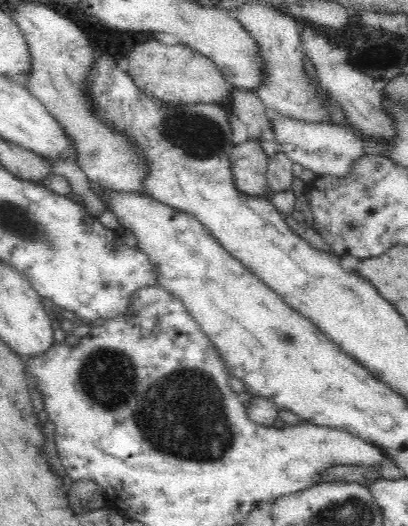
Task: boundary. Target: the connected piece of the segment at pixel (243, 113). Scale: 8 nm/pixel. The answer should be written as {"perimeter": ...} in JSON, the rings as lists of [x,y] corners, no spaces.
{"perimeter":[[[236,90],[238,92],[232,92],[231,112],[247,128],[250,139],[260,140],[264,130],[272,129],[271,120],[265,113],[265,106],[255,92]]]}

